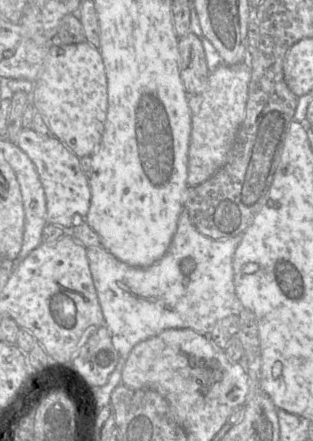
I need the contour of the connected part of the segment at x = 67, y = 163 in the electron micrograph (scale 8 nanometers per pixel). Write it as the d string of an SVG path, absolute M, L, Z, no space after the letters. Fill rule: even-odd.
M21 129L16 145L35 165L46 197L47 223L64 228L67 232L85 217L90 208L89 177L80 167L80 158L55 136L40 135L33 129Z

